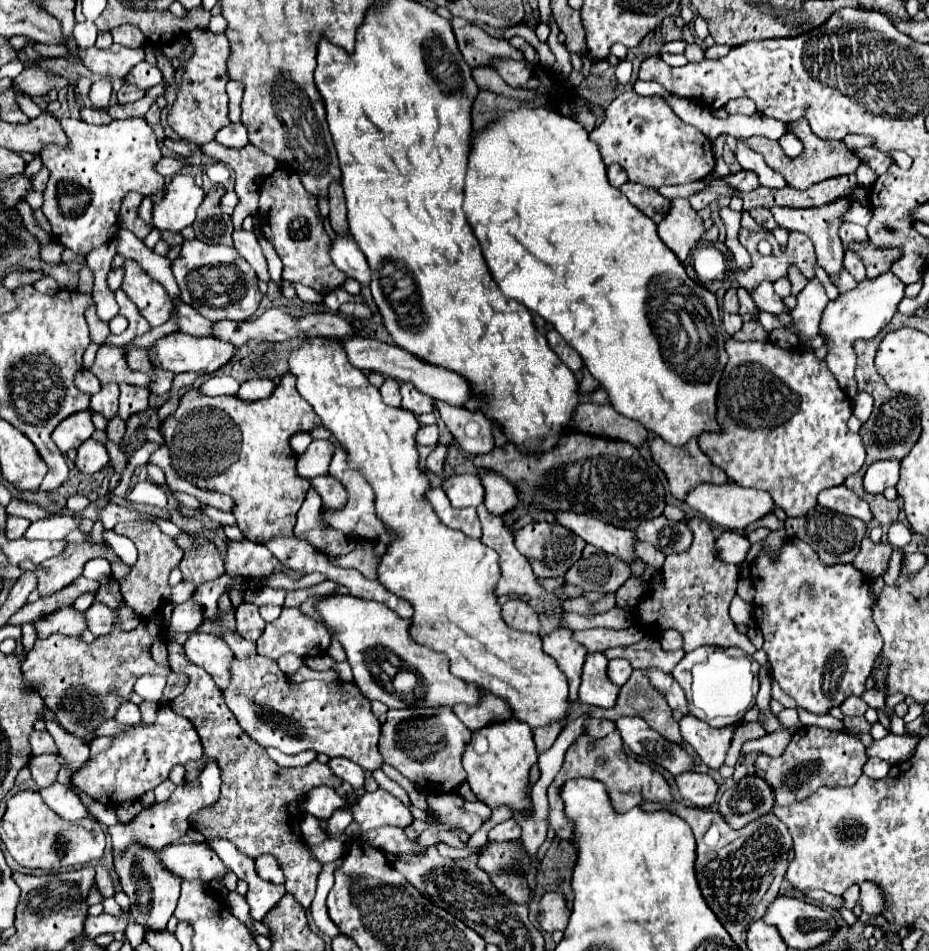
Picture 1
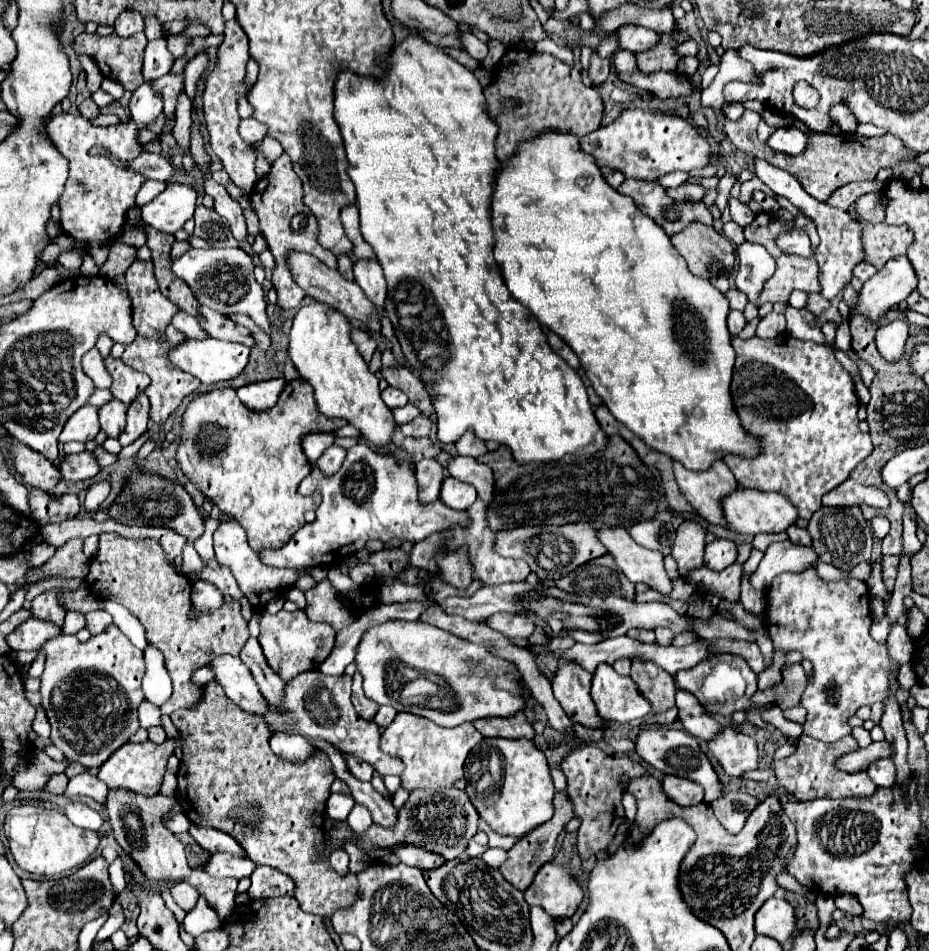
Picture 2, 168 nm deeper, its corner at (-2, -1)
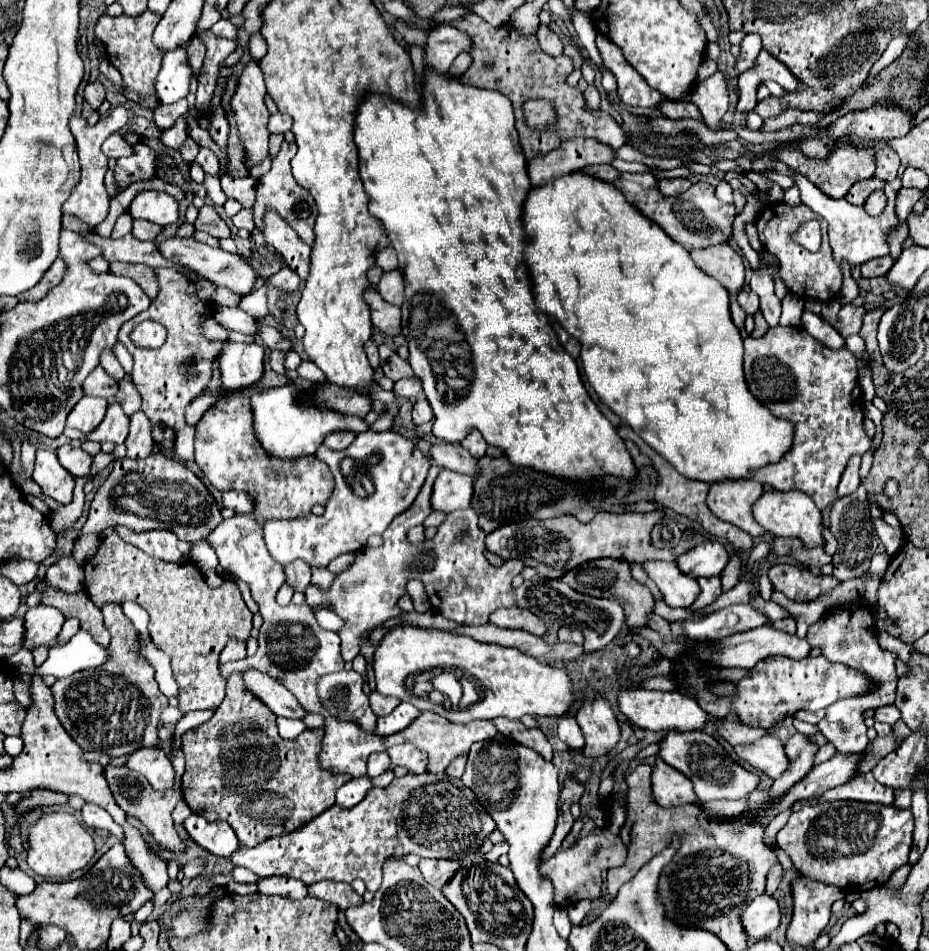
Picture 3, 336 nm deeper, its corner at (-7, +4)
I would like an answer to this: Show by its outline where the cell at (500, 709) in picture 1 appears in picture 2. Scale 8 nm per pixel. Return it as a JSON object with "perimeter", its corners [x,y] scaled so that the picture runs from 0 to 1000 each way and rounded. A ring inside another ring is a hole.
{"perimeter":[[[564,748],[555,750],[553,754],[538,756],[538,754],[527,754],[523,758],[525,764],[525,775],[545,775],[545,777],[575,777],[575,767],[568,760]]]}

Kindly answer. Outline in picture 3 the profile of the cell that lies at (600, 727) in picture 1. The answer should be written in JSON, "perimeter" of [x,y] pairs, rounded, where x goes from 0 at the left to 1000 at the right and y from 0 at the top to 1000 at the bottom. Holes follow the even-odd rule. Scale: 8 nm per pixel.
{"perimeter":[[[610,753],[610,755],[602,757],[602,776],[612,787],[619,787],[619,789],[625,789],[628,782],[630,782],[630,774],[628,774],[628,770],[625,770],[625,766],[619,759],[617,753]]]}

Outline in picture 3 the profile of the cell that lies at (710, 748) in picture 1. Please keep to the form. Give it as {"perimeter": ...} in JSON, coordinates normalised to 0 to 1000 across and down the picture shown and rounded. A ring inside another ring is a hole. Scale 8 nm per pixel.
{"perimeter":[[[832,774],[815,776],[808,782],[789,784],[789,789],[795,797],[800,797],[813,810],[826,814],[832,820],[843,814],[845,805],[849,805],[849,799],[845,797],[845,791],[843,791],[843,782]]]}

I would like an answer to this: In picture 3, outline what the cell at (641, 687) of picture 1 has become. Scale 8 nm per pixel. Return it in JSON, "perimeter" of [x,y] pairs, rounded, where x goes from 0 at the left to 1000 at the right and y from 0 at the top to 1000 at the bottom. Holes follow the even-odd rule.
{"perimeter":[[[645,587],[638,591],[630,591],[617,599],[612,599],[606,608],[608,614],[612,614],[617,620],[625,623],[625,625],[634,625],[634,627],[645,627],[649,629],[651,623],[662,629],[664,633],[668,633],[671,641],[673,641],[673,650],[675,650],[675,660],[684,662],[684,660],[694,660],[699,650],[703,648],[703,637],[705,631],[701,627],[701,623],[696,620],[696,616],[688,614],[681,606],[679,606],[679,593],[673,589],[662,589],[662,587]]]}

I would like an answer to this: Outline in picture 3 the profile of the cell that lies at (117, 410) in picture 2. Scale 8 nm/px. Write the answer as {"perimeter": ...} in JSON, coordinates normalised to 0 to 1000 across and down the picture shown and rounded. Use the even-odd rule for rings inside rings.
{"perimeter":[[[124,423],[124,425],[117,425],[111,444],[94,461],[102,465],[132,467],[137,456],[139,456],[139,437],[130,431],[130,425]]]}

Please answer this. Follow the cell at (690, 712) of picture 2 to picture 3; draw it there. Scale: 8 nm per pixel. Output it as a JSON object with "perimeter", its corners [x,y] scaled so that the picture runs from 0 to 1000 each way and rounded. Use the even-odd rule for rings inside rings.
{"perimeter":[[[772,757],[770,766],[772,766],[774,774],[780,776],[787,784],[811,780],[811,778],[815,778],[815,776],[819,776],[819,774],[826,772],[826,768],[802,763],[798,759],[787,759],[787,757]]]}

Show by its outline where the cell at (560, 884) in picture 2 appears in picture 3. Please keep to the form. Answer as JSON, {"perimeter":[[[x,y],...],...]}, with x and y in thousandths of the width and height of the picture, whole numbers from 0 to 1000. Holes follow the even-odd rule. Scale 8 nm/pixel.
{"perimeter":[[[651,871],[645,877],[636,877],[623,883],[612,894],[602,894],[595,902],[587,904],[582,909],[582,919],[589,925],[593,925],[597,934],[597,951],[602,955],[615,955],[623,946],[638,948],[647,944],[647,917],[671,911],[673,902],[675,902],[675,890],[666,881],[666,877],[660,877],[656,871]]]}

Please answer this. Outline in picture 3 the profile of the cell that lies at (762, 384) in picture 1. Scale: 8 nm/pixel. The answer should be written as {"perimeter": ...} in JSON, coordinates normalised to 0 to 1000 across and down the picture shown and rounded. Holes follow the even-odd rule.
{"perimeter":[[[845,343],[828,345],[828,349],[826,349],[823,353],[819,353],[819,355],[808,355],[808,353],[804,353],[804,355],[800,358],[800,364],[802,364],[802,400],[804,400],[806,412],[808,412],[821,427],[826,427],[828,433],[830,433],[834,440],[845,440],[845,442],[849,442],[849,444],[854,446],[854,467],[851,467],[851,473],[849,473],[839,486],[826,488],[826,490],[821,490],[821,492],[817,492],[817,494],[811,494],[811,496],[806,498],[806,503],[808,503],[808,505],[815,505],[815,507],[821,507],[821,509],[826,509],[826,511],[830,511],[830,513],[834,513],[834,515],[862,515],[862,517],[867,517],[869,522],[873,522],[873,526],[877,528],[877,532],[879,532],[884,538],[888,538],[888,536],[899,528],[899,524],[901,524],[901,509],[903,509],[903,505],[905,505],[905,498],[907,498],[907,494],[910,494],[914,482],[920,479],[920,477],[927,477],[927,479],[929,479],[929,477],[938,471],[938,467],[940,467],[940,461],[935,461],[935,458],[931,456],[931,452],[929,452],[929,440],[931,440],[931,435],[929,435],[927,410],[925,410],[925,404],[922,404],[922,395],[925,395],[925,393],[922,393],[922,376],[920,376],[914,368],[910,368],[910,366],[895,368],[895,366],[890,366],[888,362],[884,362],[879,355],[875,355],[873,351],[867,351],[862,345],[854,345],[854,343],[851,343],[851,345],[845,345]]]}

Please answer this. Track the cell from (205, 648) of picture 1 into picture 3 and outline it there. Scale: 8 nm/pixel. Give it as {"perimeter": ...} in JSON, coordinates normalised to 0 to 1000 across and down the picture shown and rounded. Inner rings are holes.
{"perimeter":[[[274,702],[259,707],[259,711],[264,717],[264,723],[272,732],[277,732],[294,751],[307,753],[307,755],[324,755],[324,747],[326,747],[324,740],[320,738],[320,734],[315,734],[315,730],[311,730],[311,726],[300,715]]]}

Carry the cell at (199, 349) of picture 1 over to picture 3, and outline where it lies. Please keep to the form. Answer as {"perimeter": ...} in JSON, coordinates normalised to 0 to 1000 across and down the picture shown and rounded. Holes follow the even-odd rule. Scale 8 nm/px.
{"perimeter":[[[240,360],[240,366],[234,372],[234,381],[238,389],[238,404],[244,410],[268,406],[283,393],[283,364],[277,360]]]}

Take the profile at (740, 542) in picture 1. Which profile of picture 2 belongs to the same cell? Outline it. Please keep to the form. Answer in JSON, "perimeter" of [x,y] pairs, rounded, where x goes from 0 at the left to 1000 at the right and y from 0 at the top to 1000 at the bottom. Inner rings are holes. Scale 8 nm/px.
{"perimeter":[[[771,567],[760,573],[758,594],[766,600],[777,600],[792,590],[792,573],[781,567]]]}

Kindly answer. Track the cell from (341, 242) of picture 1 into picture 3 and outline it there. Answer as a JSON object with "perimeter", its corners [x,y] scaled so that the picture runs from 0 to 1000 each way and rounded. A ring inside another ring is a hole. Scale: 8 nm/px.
{"perimeter":[[[427,284],[421,286],[412,286],[408,299],[406,299],[406,307],[412,311],[412,315],[417,315],[419,320],[432,320],[432,309],[434,309],[434,297],[432,297],[432,288]]]}

